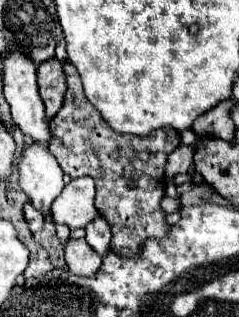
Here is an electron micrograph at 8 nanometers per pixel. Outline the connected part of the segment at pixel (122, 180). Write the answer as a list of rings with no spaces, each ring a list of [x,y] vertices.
[[[64,63],[64,73],[68,91],[62,109],[50,121],[52,141],[48,149],[66,175],[72,179],[90,175],[96,181],[96,209],[112,227],[112,251],[120,257],[134,259],[140,255],[142,243],[148,239],[164,239],[170,231],[160,199],[164,197],[166,187],[164,165],[168,155],[180,145],[178,133],[170,127],[152,131],[148,139],[114,133],[84,97],[76,67]]]

